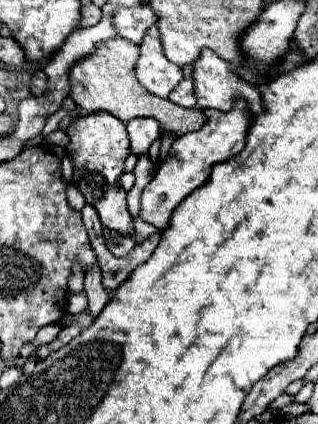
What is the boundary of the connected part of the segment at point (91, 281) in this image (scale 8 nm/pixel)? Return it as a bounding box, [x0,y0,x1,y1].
[85,266,111,316]

